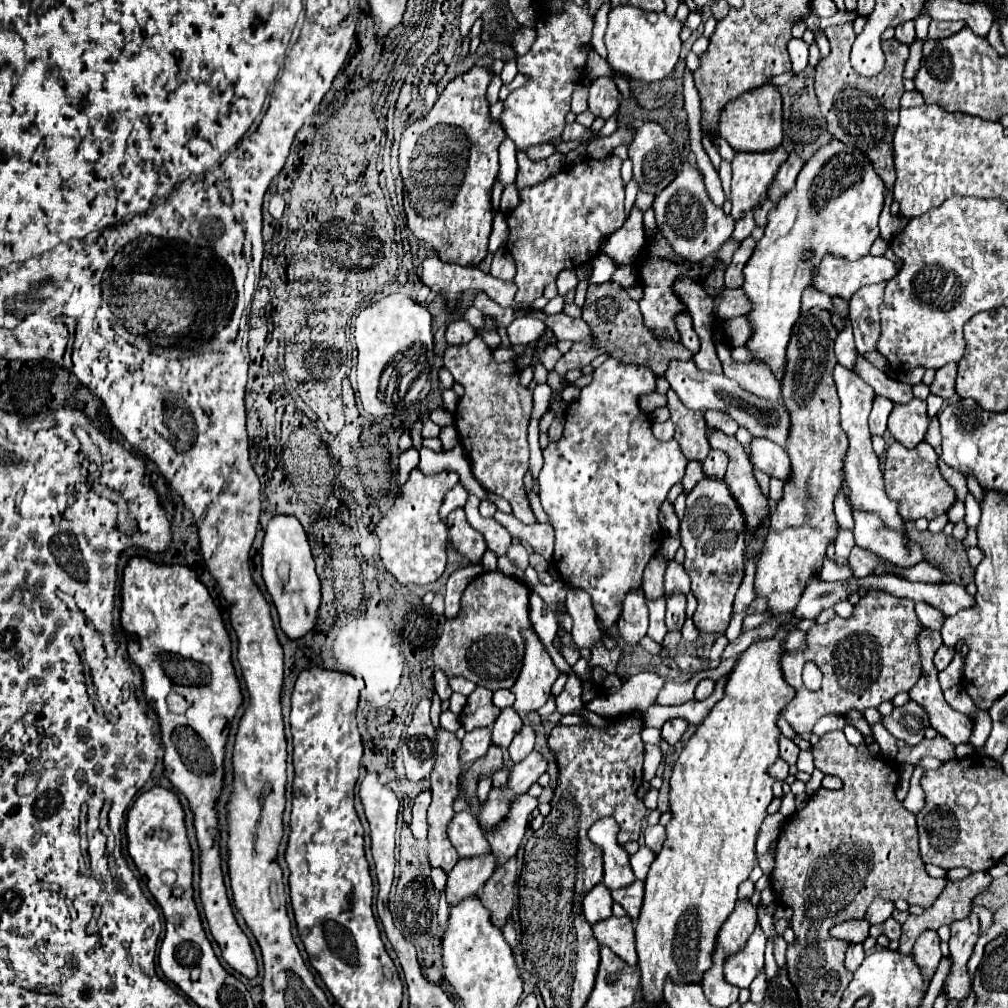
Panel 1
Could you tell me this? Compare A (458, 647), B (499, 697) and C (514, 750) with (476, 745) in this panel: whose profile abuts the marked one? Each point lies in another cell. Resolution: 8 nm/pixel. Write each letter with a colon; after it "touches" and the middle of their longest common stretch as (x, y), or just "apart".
A: apart
B: apart
C: apart

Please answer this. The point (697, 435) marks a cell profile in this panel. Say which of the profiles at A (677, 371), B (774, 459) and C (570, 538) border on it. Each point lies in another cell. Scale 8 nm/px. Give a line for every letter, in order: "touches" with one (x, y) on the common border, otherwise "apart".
A: touches (682, 402)
B: apart
C: touches (680, 448)

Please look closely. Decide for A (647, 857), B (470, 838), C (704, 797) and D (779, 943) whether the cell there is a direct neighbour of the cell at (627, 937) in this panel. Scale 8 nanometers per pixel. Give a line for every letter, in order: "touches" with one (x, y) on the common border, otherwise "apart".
A: apart
B: apart
C: touches (635, 946)
D: apart

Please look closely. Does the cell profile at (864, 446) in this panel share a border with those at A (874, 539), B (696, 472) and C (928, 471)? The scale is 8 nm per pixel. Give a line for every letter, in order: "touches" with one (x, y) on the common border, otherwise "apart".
A: touches (882, 523)
B: apart
C: touches (892, 498)

